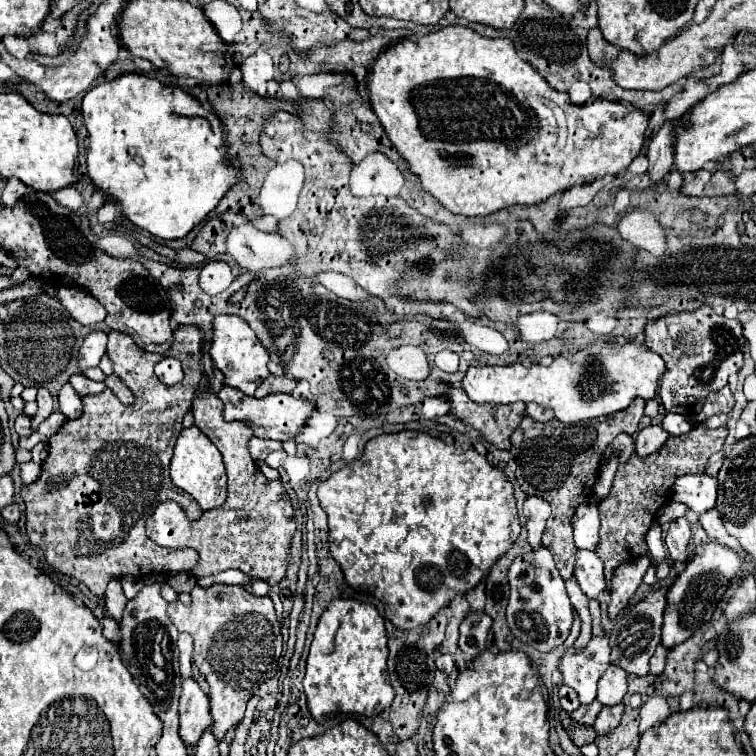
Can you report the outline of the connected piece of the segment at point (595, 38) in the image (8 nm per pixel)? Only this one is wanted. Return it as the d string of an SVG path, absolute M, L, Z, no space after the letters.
M594 26L594 28L590 28L590 32L588 32L588 52L590 52L590 56L592 56L592 62L596 62L596 64L600 64L600 66L606 66L608 60L610 60L612 56L616 56L618 48L612 46L612 44L608 44L608 42L604 40L600 28Z

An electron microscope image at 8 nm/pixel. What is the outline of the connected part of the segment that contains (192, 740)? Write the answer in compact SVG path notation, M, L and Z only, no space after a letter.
M194 678L184 680L180 698L180 738L188 746L196 746L210 724L212 716L208 712L208 696Z

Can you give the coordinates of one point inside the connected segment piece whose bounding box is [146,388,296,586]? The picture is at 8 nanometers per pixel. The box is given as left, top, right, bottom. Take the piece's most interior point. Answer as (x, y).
(251, 532)

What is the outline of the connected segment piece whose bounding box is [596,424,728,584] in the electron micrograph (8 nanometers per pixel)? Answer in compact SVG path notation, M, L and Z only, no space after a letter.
M704 424L694 426L684 436L670 436L660 452L654 452L646 460L640 460L636 454L618 466L612 492L598 504L602 526L600 526L600 544L596 554L602 558L606 568L606 578L610 584L612 572L622 562L628 562L636 556L648 556L646 534L656 520L658 510L670 500L672 484L676 478L684 474L702 474L706 470L706 462L712 454L716 454L728 436L728 426L708 428Z

